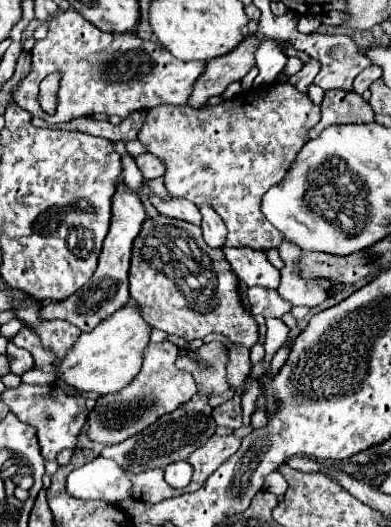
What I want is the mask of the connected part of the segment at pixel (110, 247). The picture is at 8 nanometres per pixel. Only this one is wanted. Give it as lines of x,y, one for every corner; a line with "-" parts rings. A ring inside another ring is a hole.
117,183
117,191
113,195
113,219
109,225
107,239
103,241
103,251
99,255
99,265
97,271
93,273
91,281
83,285
77,293
71,297
59,301
59,303
49,303
47,307
41,309
43,319
65,319
73,325
77,325
81,331
91,331
97,327
103,319
113,315
117,309
121,309
127,299
129,299
129,283
127,283
127,273
129,273
129,259
131,259
131,245
135,237
141,231
143,221
147,219
143,201
139,195
129,189
125,183

